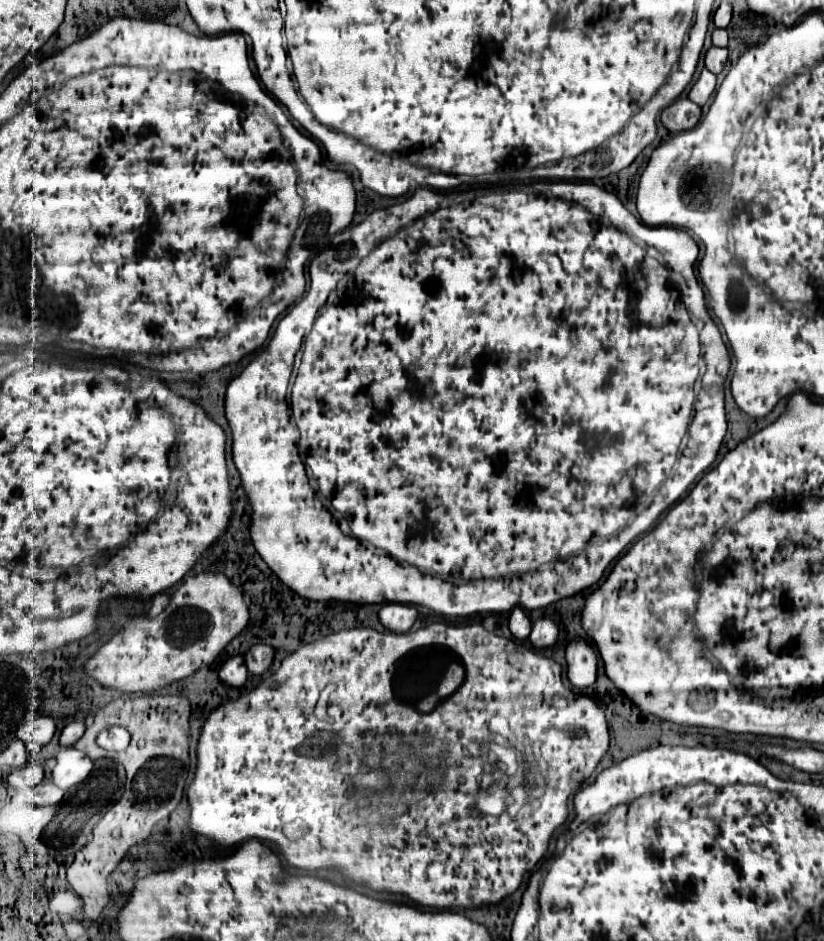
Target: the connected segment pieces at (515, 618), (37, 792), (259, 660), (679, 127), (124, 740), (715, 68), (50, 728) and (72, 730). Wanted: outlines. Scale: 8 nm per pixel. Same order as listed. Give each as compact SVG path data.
M514 609L512 615L510 615L510 633L512 633L516 639L524 641L524 639L528 639L530 629L532 629L532 623L530 623L530 619L524 615L524 611L522 611L522 609Z
M44 779L42 783L34 787L32 796L32 804L38 807L58 805L64 799L63 791L50 779Z
M256 645L246 653L246 667L252 675L262 675L270 669L274 659L274 649L268 645Z
M682 97L674 101L670 107L666 107L666 111L662 111L660 121L670 133L688 131L700 121L700 107L688 97Z
M110 727L98 735L96 743L106 751L124 751L130 743L130 733L124 727Z
M710 47L704 55L704 63L706 63L706 69L712 71L712 73L720 73L724 69L728 61L728 49L720 49L720 47Z
M34 717L32 721L26 721L18 731L16 731L16 737L24 743L30 743L30 741L36 741L38 745L46 745L52 735L56 731L56 725L54 725L54 719L52 717Z
M72 721L62 729L60 745L62 747L72 747L82 735L84 735L84 721Z

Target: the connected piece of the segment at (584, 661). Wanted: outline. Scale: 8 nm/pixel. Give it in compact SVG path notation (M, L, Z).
M574 639L566 649L566 663L568 663L568 681L576 689L586 689L596 681L598 659L592 645L584 639Z

